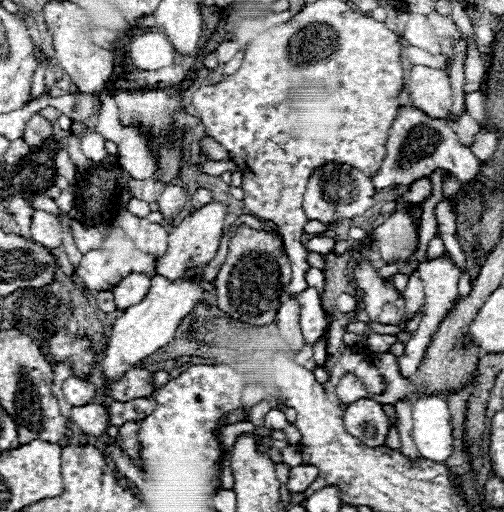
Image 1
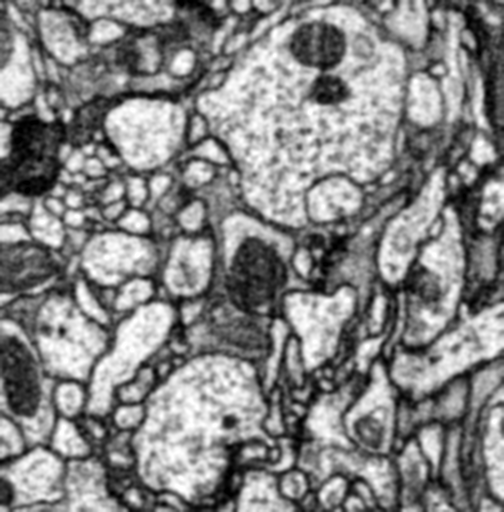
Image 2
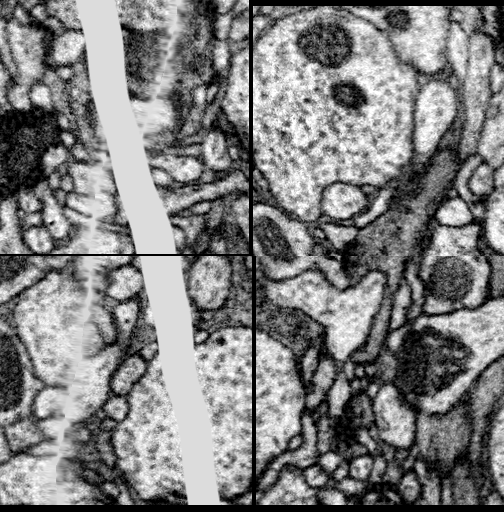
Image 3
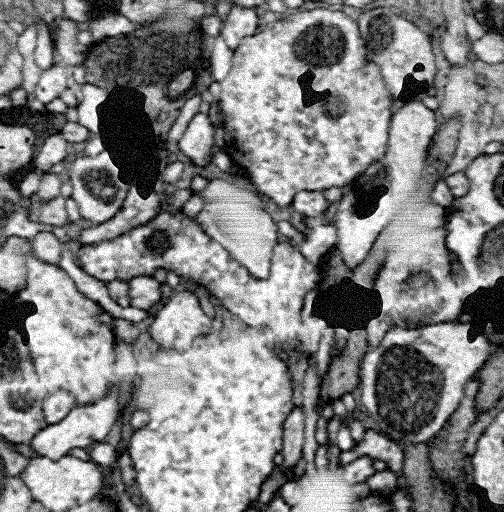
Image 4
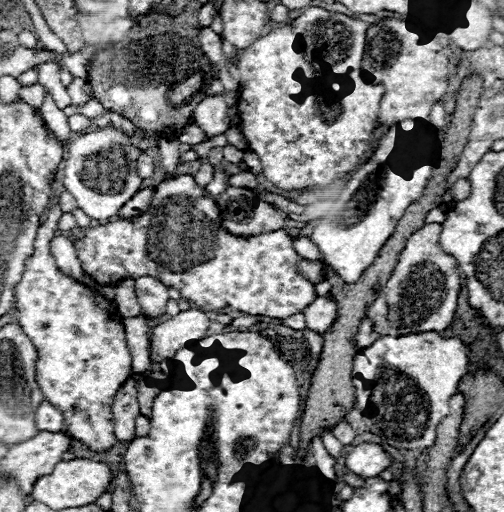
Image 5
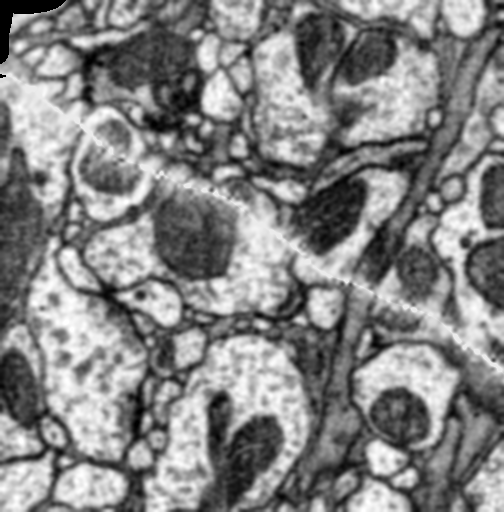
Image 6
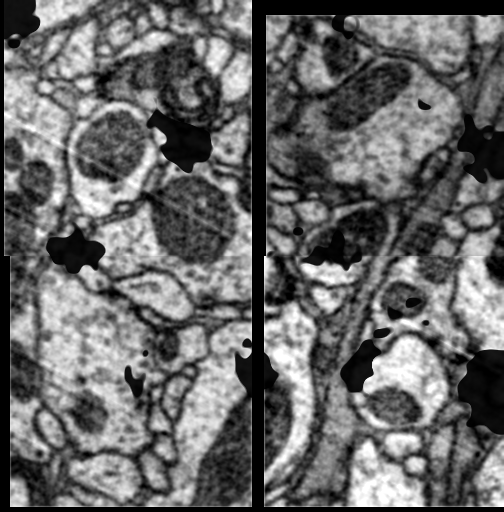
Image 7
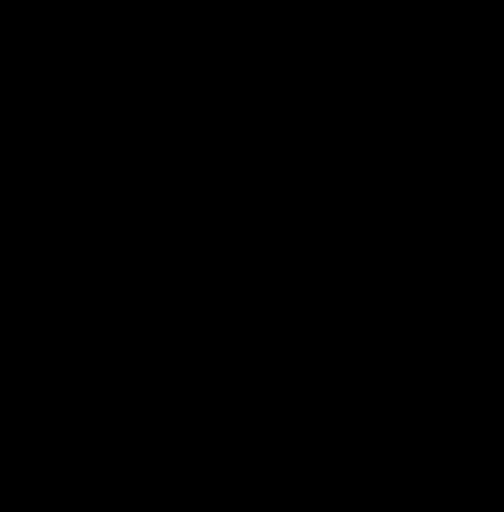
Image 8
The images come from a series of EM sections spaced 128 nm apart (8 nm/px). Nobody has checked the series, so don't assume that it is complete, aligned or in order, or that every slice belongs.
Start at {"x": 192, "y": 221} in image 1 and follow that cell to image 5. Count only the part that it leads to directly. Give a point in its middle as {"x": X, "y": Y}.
{"x": 189, "y": 326}

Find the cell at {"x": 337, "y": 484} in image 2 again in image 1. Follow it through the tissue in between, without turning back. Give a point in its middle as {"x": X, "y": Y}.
{"x": 324, "y": 506}

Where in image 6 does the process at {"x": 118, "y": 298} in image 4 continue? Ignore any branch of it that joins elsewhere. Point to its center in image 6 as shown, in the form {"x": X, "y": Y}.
{"x": 144, "y": 326}

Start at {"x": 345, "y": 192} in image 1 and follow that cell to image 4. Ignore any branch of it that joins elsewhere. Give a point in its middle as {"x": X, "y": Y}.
{"x": 309, "y": 203}

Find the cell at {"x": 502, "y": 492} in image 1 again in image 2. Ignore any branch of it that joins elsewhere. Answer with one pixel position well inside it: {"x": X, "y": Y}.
{"x": 489, "y": 511}

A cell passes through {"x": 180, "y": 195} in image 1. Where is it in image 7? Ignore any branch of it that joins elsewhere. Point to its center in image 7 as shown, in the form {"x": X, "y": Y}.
{"x": 235, "y": 84}

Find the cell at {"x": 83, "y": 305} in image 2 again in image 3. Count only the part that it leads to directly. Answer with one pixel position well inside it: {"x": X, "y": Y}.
{"x": 106, "y": 320}

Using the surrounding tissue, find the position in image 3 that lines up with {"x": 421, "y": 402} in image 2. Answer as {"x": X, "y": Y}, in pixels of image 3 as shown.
{"x": 442, "y": 387}

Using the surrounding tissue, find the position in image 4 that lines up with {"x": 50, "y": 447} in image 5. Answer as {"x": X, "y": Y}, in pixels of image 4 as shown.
{"x": 55, "y": 445}

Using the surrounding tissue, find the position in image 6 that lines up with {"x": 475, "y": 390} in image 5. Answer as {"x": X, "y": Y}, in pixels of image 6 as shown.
{"x": 483, "y": 394}

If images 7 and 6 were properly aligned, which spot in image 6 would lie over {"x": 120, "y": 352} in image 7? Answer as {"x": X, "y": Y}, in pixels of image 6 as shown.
{"x": 118, "y": 362}

